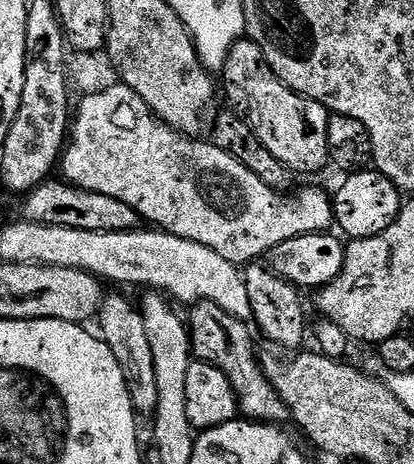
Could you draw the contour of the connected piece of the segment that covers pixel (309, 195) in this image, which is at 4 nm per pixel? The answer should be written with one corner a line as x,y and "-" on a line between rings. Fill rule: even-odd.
119,84
106,89
104,92
98,92
96,95
83,95
79,100
81,101
80,107
77,110
75,107
74,121
70,126
70,137
67,139
58,163
59,169
61,171
64,169
63,181
77,186
79,190
102,192
102,196
114,196
114,200
122,200
122,204
130,204
130,208
137,210
145,223
163,230
166,234
173,234
179,238
202,244
206,248
218,252
218,256
237,264
255,263
257,260
263,259
268,251
274,249
278,244
282,244
291,238
297,238
303,234
323,234
333,229
334,202
329,191
327,194
326,191
319,190
316,186
308,186
305,190
297,189
291,196
285,196
279,190
271,190
266,184
262,184
262,180
258,180
258,176
254,176
254,172
250,172
250,168
246,168
246,164
234,160
234,156
230,156
222,148
213,146
211,141
196,142
200,140
170,129
167,124
153,114
150,107
130,87

